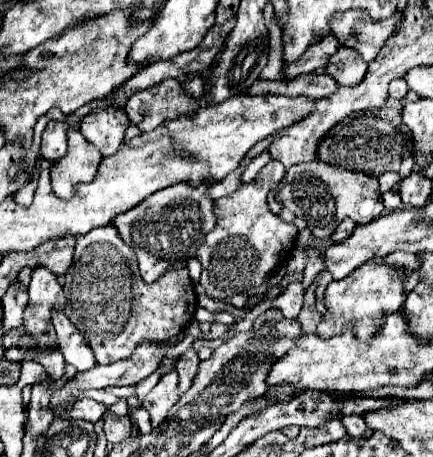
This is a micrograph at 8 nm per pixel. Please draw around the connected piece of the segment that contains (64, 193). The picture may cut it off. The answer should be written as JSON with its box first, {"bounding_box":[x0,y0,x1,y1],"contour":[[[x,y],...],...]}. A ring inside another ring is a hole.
{"bounding_box":[52,128,102,198],"contour":[[[68,128],[68,154],[52,168],[52,190],[58,198],[70,198],[74,186],[92,182],[102,160],[100,150],[88,142],[80,130]]]}

